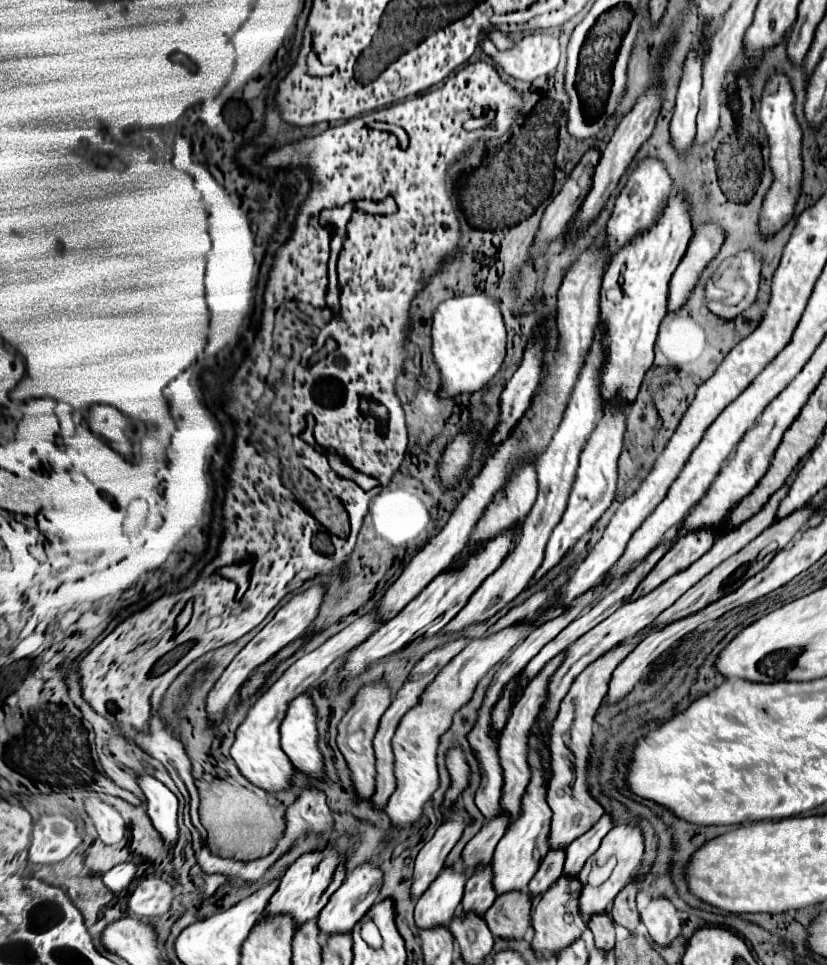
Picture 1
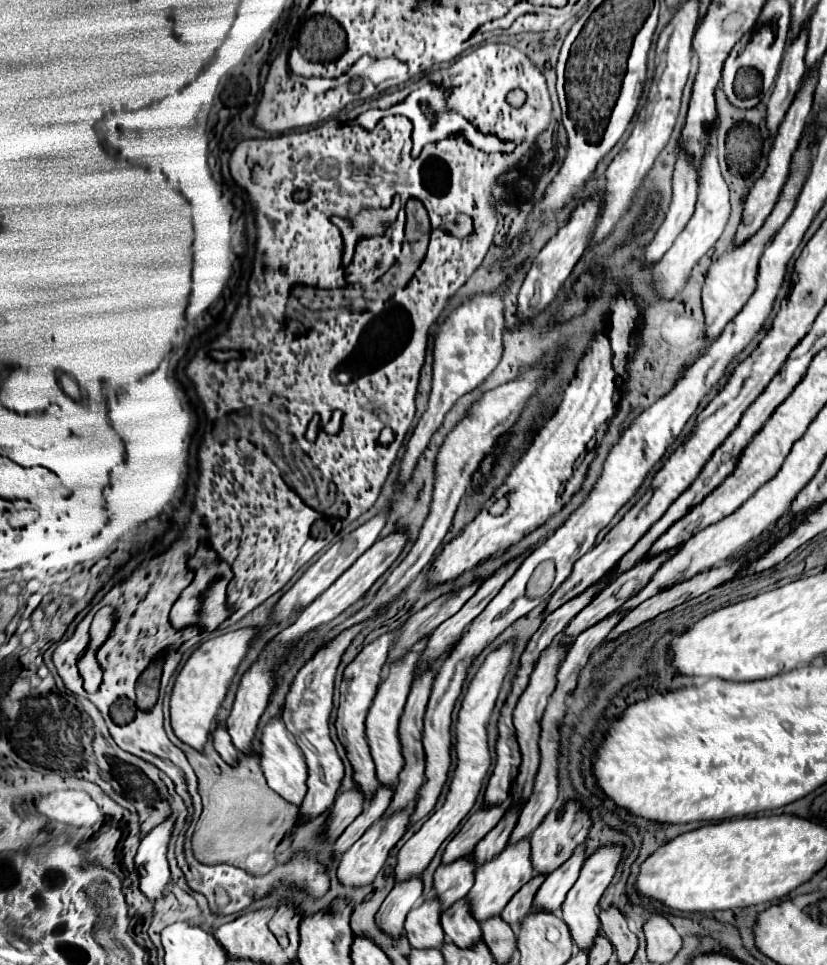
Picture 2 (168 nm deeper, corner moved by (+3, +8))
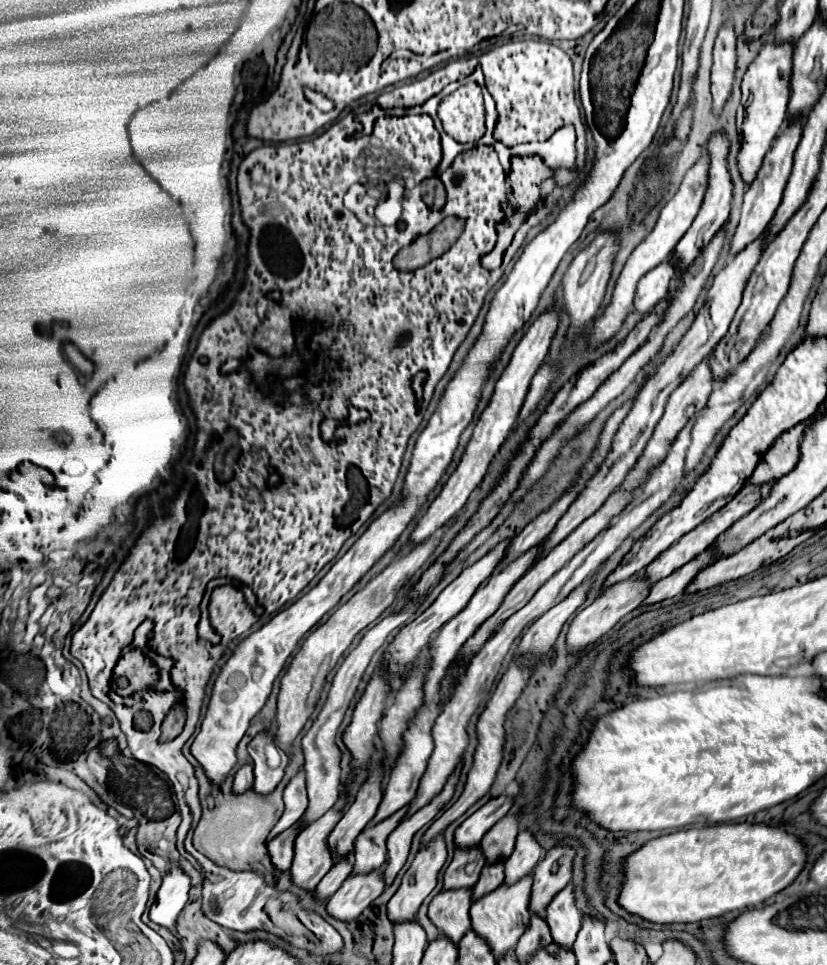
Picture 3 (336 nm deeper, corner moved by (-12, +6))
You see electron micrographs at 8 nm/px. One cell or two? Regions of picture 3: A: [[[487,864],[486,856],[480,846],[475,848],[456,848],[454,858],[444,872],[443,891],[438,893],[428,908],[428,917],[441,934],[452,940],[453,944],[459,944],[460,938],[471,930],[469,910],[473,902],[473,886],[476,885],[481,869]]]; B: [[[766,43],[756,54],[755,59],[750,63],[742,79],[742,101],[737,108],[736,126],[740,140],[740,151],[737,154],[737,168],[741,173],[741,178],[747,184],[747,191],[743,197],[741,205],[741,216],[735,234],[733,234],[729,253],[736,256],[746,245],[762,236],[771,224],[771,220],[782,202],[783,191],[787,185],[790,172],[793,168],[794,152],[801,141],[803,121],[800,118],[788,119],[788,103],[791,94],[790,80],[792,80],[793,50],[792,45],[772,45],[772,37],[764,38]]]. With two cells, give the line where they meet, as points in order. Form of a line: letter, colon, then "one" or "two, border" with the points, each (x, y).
A: two, border (472, 888), (458, 887), (443, 891)
B: two, border (788, 119), (772, 140), (749, 186)

